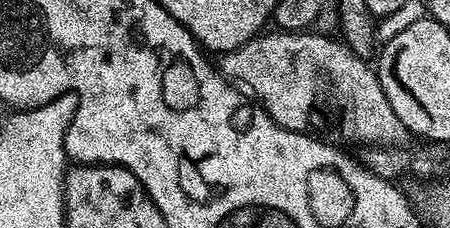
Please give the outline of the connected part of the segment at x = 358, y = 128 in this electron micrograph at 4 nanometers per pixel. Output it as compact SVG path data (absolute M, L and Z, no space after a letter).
M314 30L270 31L263 31L253 36L247 44L241 44L236 50L225 53L221 57L220 71L238 91L253 97L257 103L261 104L263 110L281 128L287 128L293 132L309 133L310 123L314 123L319 128L317 131L322 133L332 131L335 124L344 139L351 140L354 144L362 144L361 146L379 148L402 148L409 140L412 140L412 134L404 126L404 122L396 118L396 110L392 110L380 86L377 71L367 61L358 57L345 42L338 38L330 40L334 38L319 34Z

